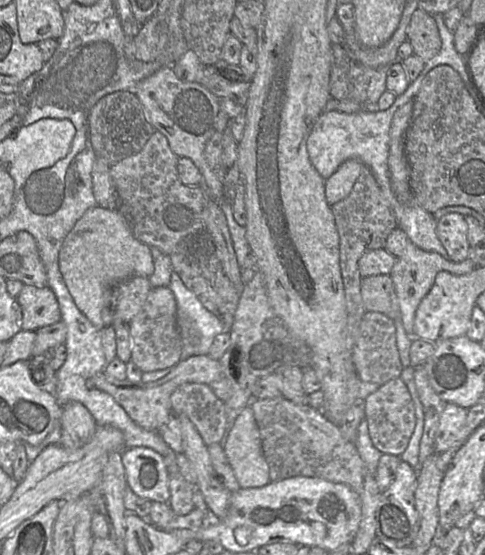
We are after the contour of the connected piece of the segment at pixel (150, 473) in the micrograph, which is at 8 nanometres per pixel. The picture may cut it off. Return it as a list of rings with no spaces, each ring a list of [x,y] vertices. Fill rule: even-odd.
[[[146,447],[127,448],[122,462],[127,485],[137,496],[150,502],[169,502],[169,473],[159,453]]]

